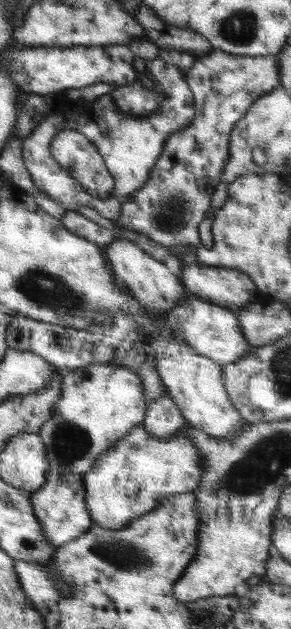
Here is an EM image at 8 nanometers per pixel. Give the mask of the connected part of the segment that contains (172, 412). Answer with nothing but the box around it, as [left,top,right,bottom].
[143,394,185,438]

